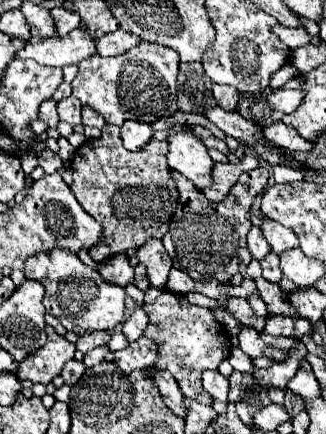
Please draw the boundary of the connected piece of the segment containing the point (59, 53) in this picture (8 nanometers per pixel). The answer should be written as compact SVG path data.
M82 28L72 30L64 38L56 40L28 40L26 46L16 54L16 58L32 58L44 66L64 68L68 64L78 64L80 60L94 54L94 40Z

